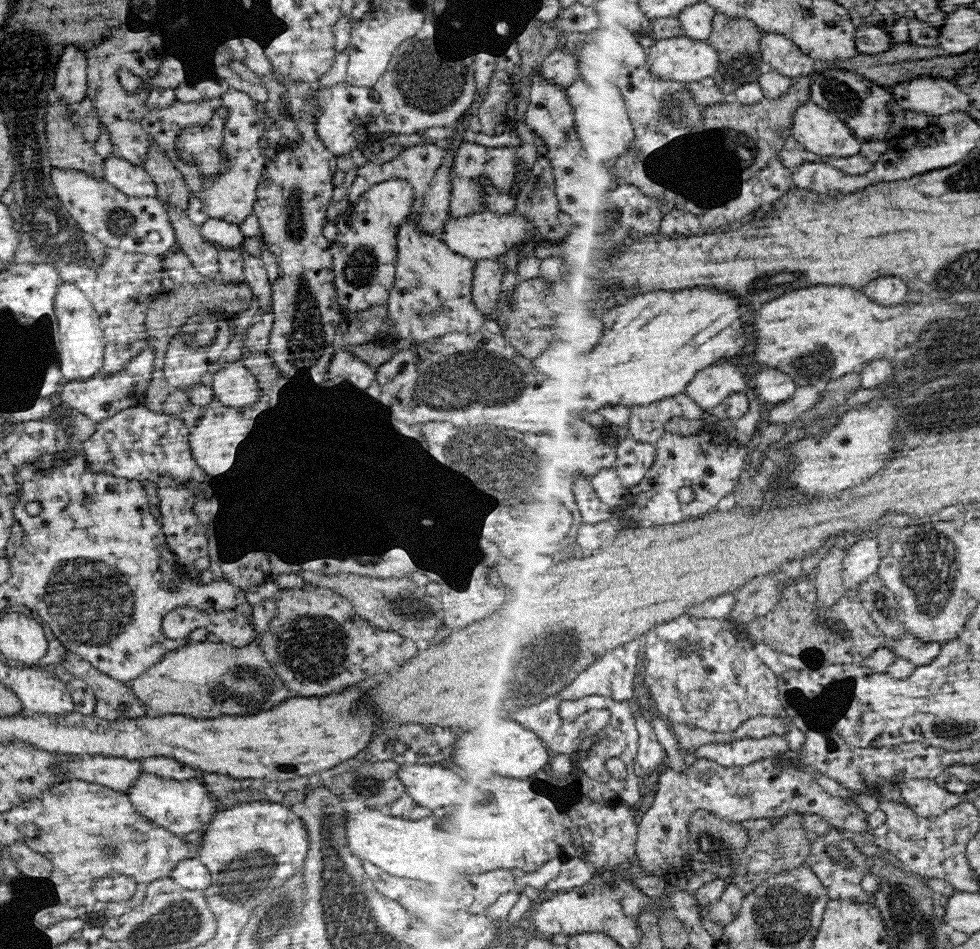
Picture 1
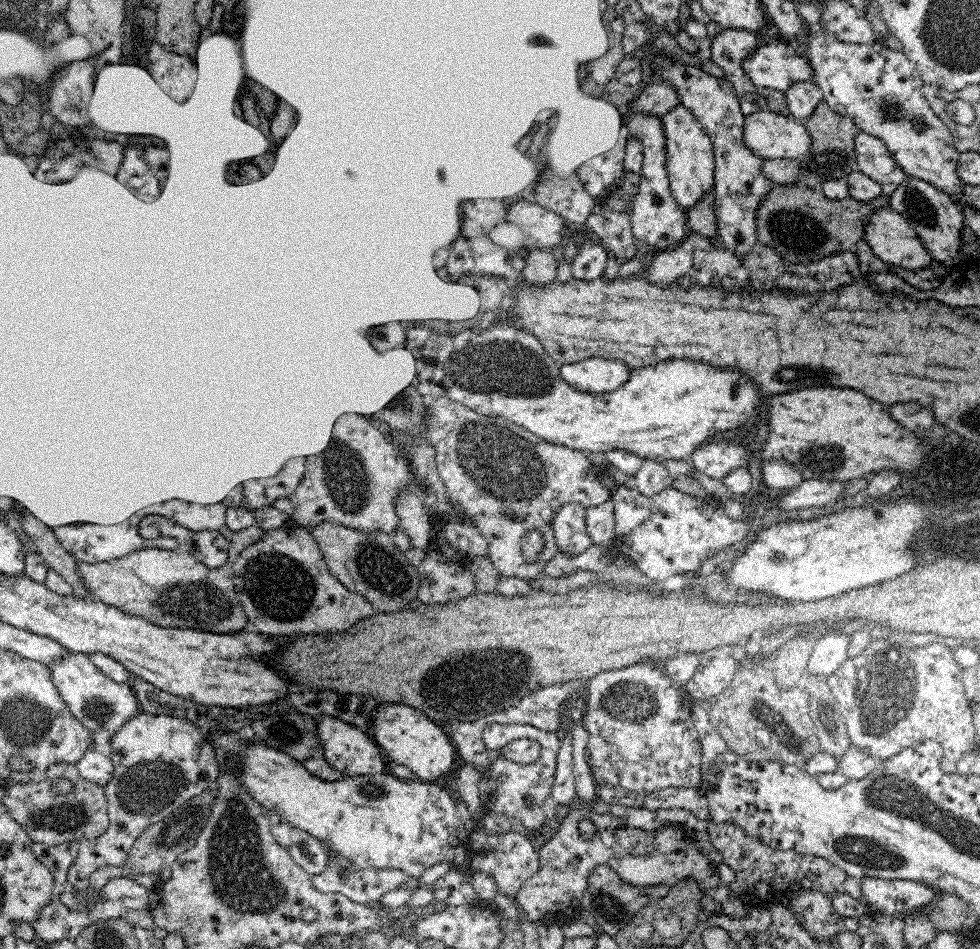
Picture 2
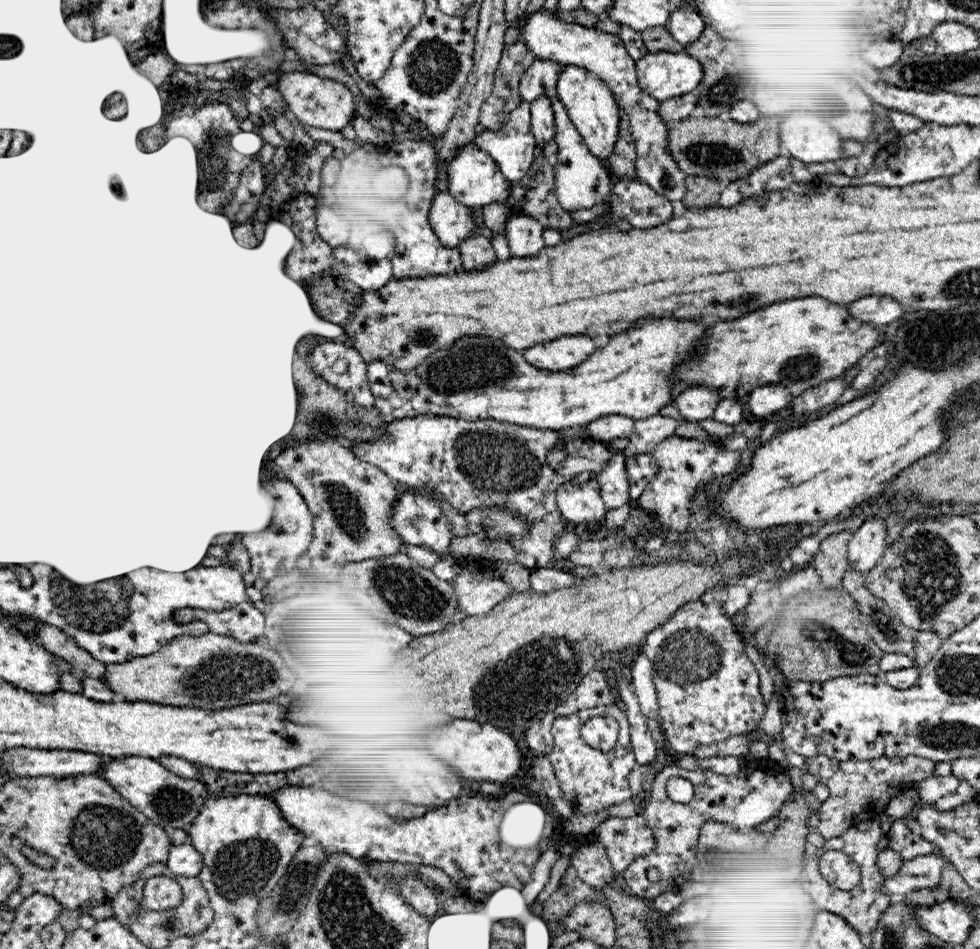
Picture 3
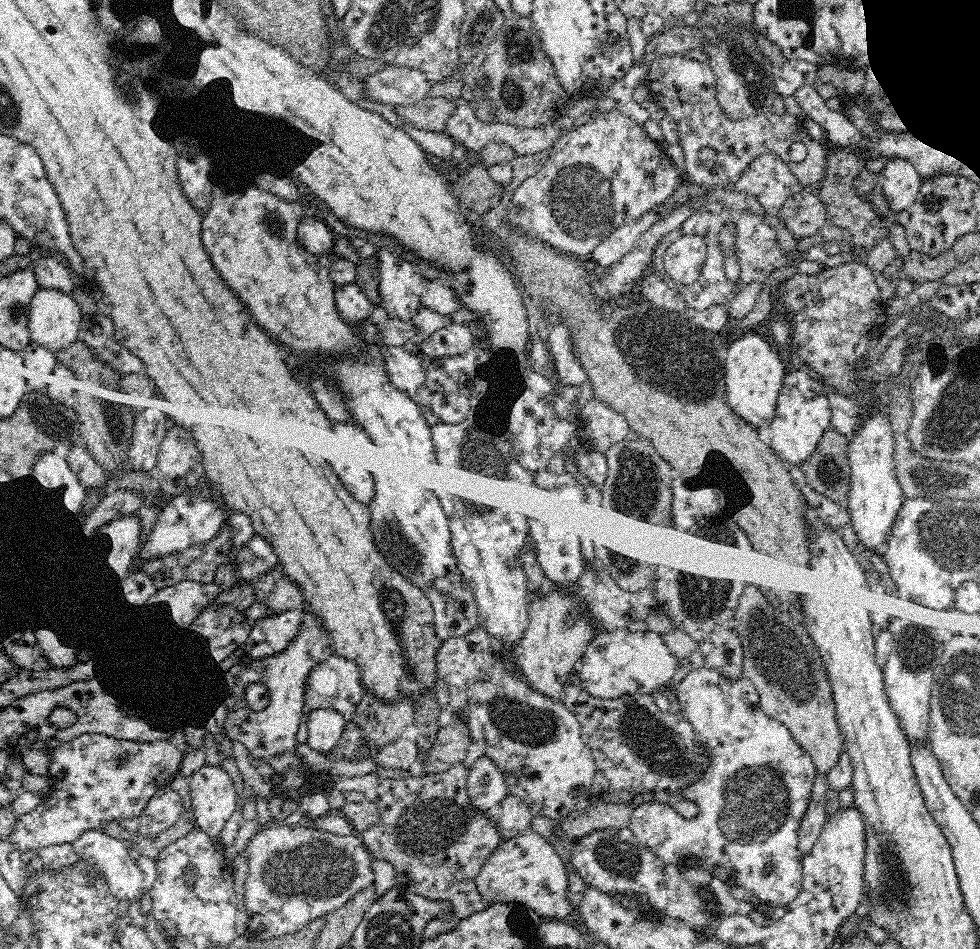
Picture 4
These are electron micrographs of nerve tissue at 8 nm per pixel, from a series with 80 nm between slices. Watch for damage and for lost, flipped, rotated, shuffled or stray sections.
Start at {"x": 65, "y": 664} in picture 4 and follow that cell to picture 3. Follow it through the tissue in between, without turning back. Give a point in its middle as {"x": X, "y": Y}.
{"x": 604, "y": 55}

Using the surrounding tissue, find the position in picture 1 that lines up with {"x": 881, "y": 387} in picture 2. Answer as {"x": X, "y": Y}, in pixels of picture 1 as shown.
{"x": 845, "y": 275}

